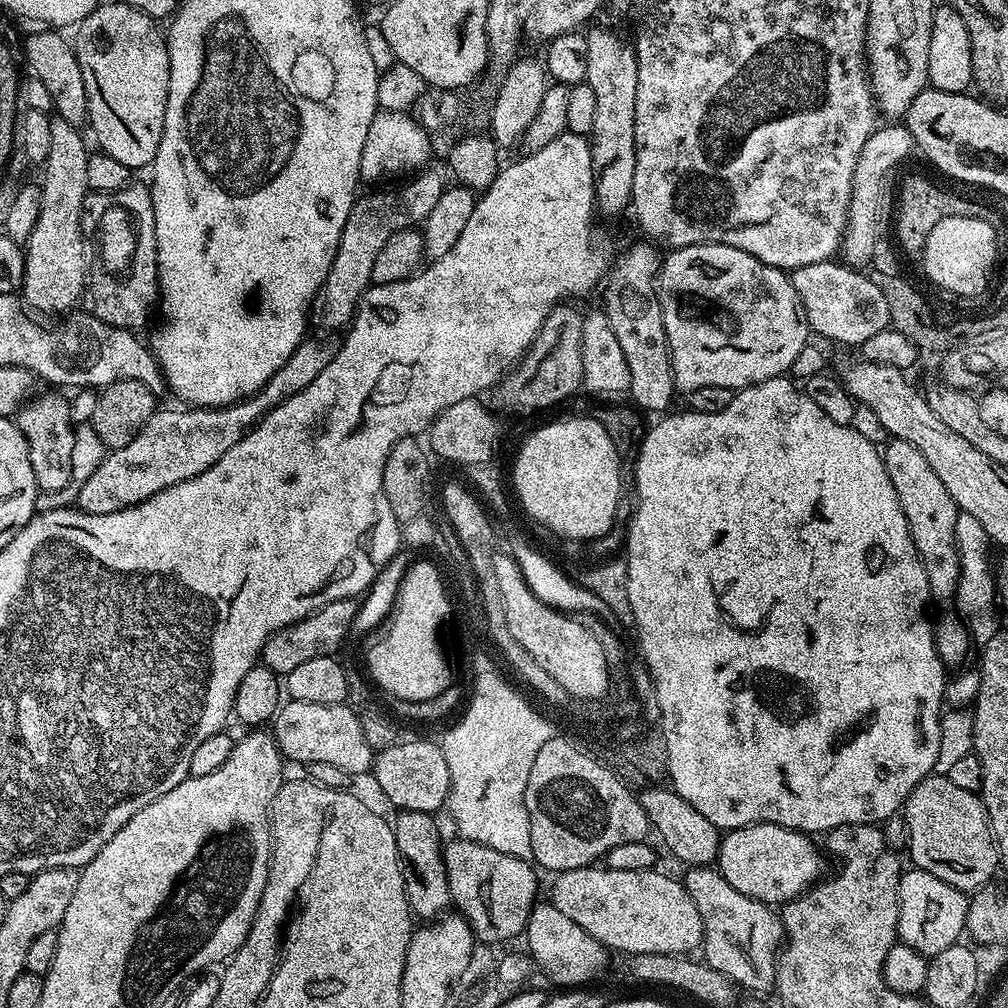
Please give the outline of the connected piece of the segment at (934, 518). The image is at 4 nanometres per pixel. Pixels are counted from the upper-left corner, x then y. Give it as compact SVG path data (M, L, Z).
M889 439L883 445L882 455L886 474L890 474L890 482L894 482L900 509L906 514L916 555L926 570L931 599L951 601L956 595L960 566L958 546L955 542L958 509L954 498L950 498L946 485L938 479L938 474L934 474L930 462L922 458L918 446L910 446L910 442Z

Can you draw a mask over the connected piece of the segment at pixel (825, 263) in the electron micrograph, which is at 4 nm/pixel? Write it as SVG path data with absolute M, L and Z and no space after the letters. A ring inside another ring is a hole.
M835 259L810 262L810 266L791 269L792 285L804 307L809 329L815 335L817 332L818 335L825 336L826 339L833 340L836 344L859 346L866 342L866 338L874 338L874 334L889 327L890 306L886 302L886 296L882 294L882 290L878 290L871 275L865 274L863 276L860 272L863 271L843 262L837 262Z

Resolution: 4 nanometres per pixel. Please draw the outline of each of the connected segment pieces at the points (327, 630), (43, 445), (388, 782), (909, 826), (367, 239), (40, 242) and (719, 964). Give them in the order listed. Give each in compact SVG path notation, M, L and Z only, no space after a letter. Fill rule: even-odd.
M351 596L335 600L321 606L317 612L311 612L306 618L294 622L290 626L280 628L264 644L259 659L263 667L275 672L283 678L290 674L290 670L302 666L302 662L310 662L310 658L323 656L336 656L339 648L343 646L344 639L353 635L352 627L358 604Z
M40 396L29 399L18 413L18 423L28 443L30 466L34 466L37 489L60 492L72 484L72 455L76 428L72 419L72 406L60 396Z
M404 740L391 744L388 748L381 748L375 753L370 769L370 776L376 779L380 792L396 807L396 810L406 812L430 812L439 813L447 805L452 790L450 778L450 766L446 766L446 754L440 748L439 743L431 744L428 740Z
M933 774L927 776L904 800L902 817L904 828L908 831L908 856L917 868L942 878L950 886L965 894L975 893L985 887L988 880L1001 867L1000 851L996 849L996 837L992 834L992 823L988 821L988 811L983 799L970 790L962 790L948 780L947 775Z
M425 166L409 175L400 182L405 184L397 188L388 188L385 192L368 192L365 196L364 193L357 195L350 210L350 218L346 218L346 226L342 226L342 238L338 238L338 250L326 274L326 282L322 282L320 292L312 300L310 324L313 329L321 328L321 333L332 334L338 330L335 328L344 330L351 325L362 294L372 284L374 258L378 258L390 234L423 225L430 210L434 210L434 205L438 203L438 198L442 198L446 187L445 169L432 167Z
M53 118L50 122L50 154L42 165L44 184L39 185L40 213L38 222L34 222L34 230L30 230L30 238L22 248L22 300L33 313L71 313L79 305L76 303L80 296L82 300L86 292L90 275L90 249L82 230L82 210L84 199L90 191L86 182L90 148L84 145L84 136L80 131L77 125L59 118Z
M692 866L685 872L688 873L682 876L682 883L690 898L694 898L694 906L698 906L698 918L702 918L703 963L718 970L718 974L726 974L741 989L749 988L749 993L771 993L778 953L784 943L784 924L777 909L734 890L715 867Z

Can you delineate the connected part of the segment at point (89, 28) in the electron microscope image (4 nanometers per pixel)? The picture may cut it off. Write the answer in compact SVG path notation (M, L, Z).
M100 2L75 29L76 57L86 82L87 123L96 131L102 151L130 170L151 165L164 133L170 58L165 33L156 24L153 17L126 2Z

